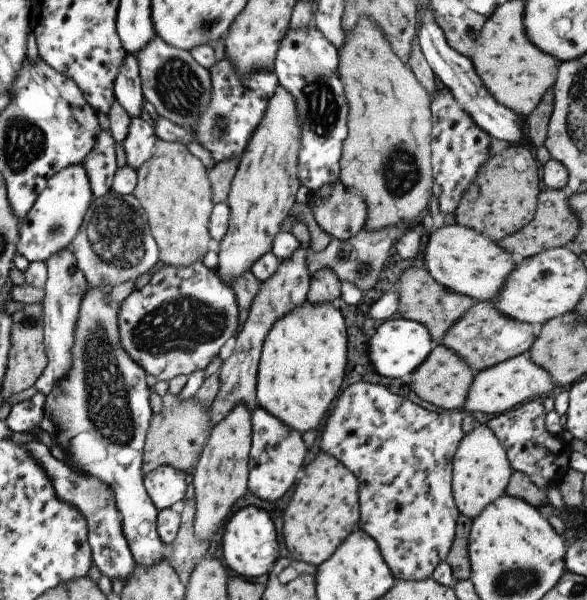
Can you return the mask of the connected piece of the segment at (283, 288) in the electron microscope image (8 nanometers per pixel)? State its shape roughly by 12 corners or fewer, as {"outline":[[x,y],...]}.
{"outline":[[307,246],[259,282],[234,348],[217,370],[210,425],[256,403],[262,339],[303,302],[335,303],[328,267],[308,272]]}

